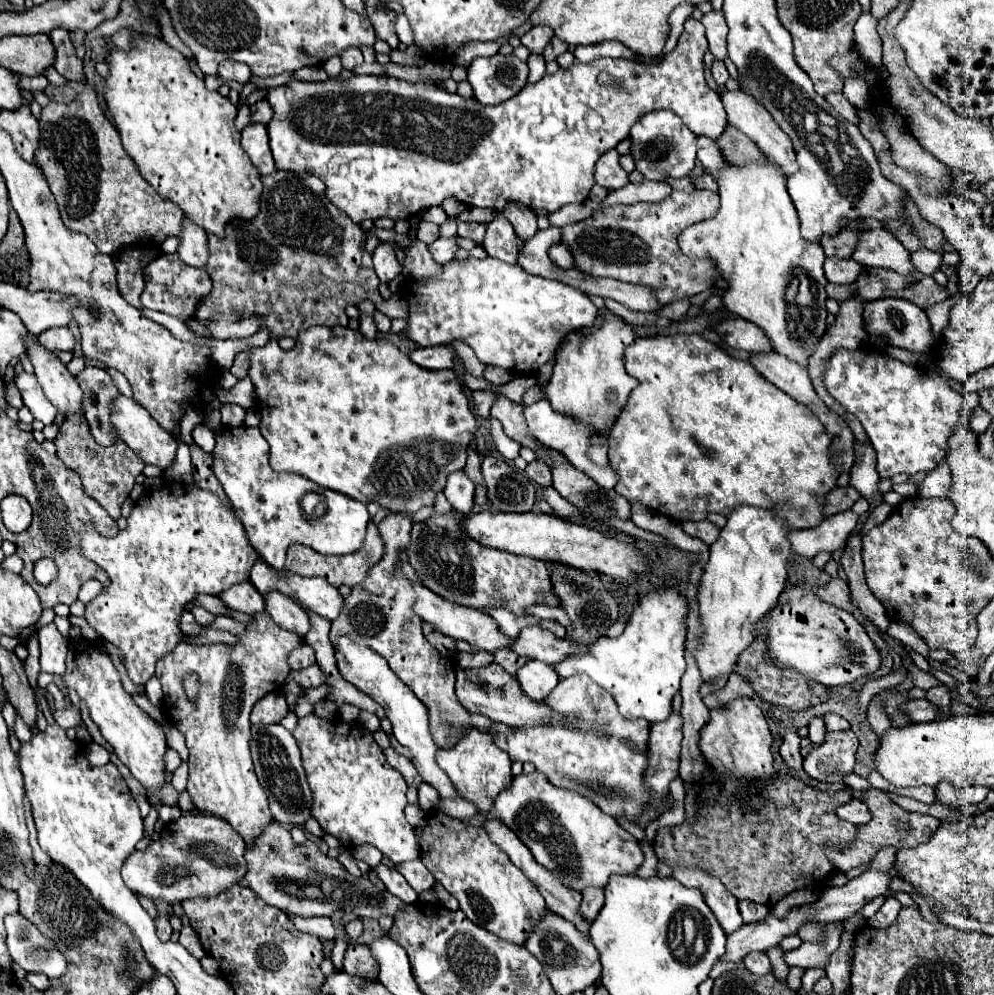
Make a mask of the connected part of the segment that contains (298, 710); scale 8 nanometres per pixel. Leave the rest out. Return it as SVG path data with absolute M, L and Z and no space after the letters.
M301 692L299 698L297 698L297 702L295 702L295 714L301 718L301 716L307 716L311 712L313 712L313 704L305 698L305 692Z

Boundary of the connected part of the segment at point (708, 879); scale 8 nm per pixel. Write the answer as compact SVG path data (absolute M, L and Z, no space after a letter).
M675 868L673 878L679 880L685 886L701 890L705 904L711 908L715 918L719 920L723 932L729 936L737 928L743 926L739 908L737 908L737 898L711 874L703 870L689 870L689 868Z

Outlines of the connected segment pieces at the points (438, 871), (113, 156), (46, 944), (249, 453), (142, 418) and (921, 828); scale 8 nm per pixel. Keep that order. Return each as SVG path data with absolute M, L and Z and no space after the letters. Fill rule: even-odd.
M441 812L431 814L421 836L421 860L435 880L457 898L461 912L473 924L493 932L501 940L525 944L529 932L533 932L547 912L545 900L535 884L489 840L481 826L471 828Z
M55 28L49 36L57 52L55 70L61 76L67 76L67 80L83 84L83 90L73 102L49 102L41 110L39 118L41 134L35 162L49 182L63 224L73 232L83 232L99 248L99 252L109 256L135 242L161 244L169 236L179 236L183 230L183 212L175 204L163 200L151 184L143 180L135 162L123 150L117 128L99 106L95 86L85 78L83 62L75 56L69 32L65 28Z
M19 912L5 918L7 948L11 958L27 972L43 972L49 978L61 976L67 970L67 960L57 952L55 944L47 940L37 926L25 920Z
M223 428L213 450L213 470L231 500L235 514L243 522L251 546L275 570L283 568L287 546L295 542L311 546L321 554L351 554L363 546L369 522L365 504L343 496L341 492L319 488L319 484L305 476L271 470L269 444L263 440L259 428ZM307 492L313 492L313 498L317 498L313 508L311 502L303 504Z
M119 396L113 406L111 406L111 422L115 424L121 440L145 462L145 464L153 464L161 470L167 470L173 460L175 460L175 450L177 450L177 440L173 438L173 434L169 434L167 430L163 430L151 416L149 412L137 404L135 400L131 398L125 398L125 396Z
M875 788L863 790L861 800L867 804L869 812L871 812L871 822L867 824L859 824L857 826L857 836L849 846L839 846L839 844L825 844L825 852L827 858L831 860L831 864L835 864L837 872L847 874L849 870L869 862L881 848L885 846L893 846L893 848L917 848L919 844L927 842L935 830L939 828L939 820L929 816L929 814L917 814L917 812L907 812L901 806L897 806L885 792L879 792Z

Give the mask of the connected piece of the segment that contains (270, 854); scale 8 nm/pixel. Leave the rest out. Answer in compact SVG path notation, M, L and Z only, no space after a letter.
M269 824L267 830L251 848L245 850L249 864L245 884L261 896L267 904L291 912L297 916L331 916L337 910L353 912L359 918L379 920L383 916L395 916L405 904L391 896L387 890L377 890L369 878L351 876L337 858L327 858L319 852L313 840L305 846L293 846L291 834L281 824Z

